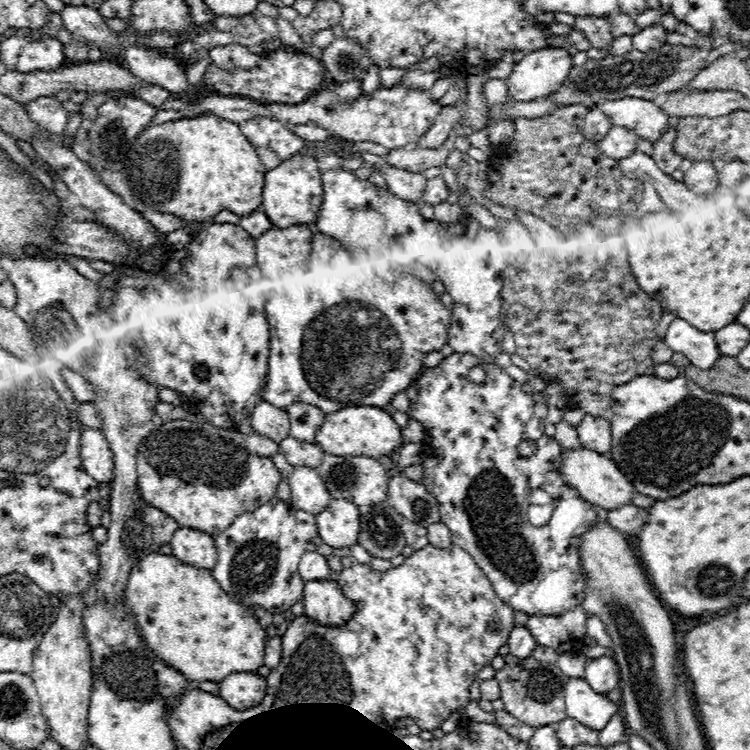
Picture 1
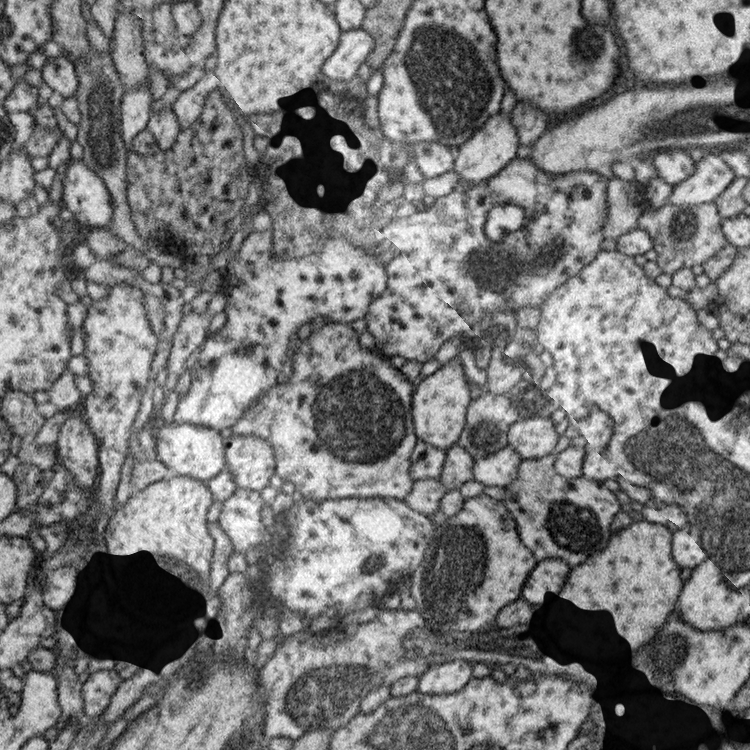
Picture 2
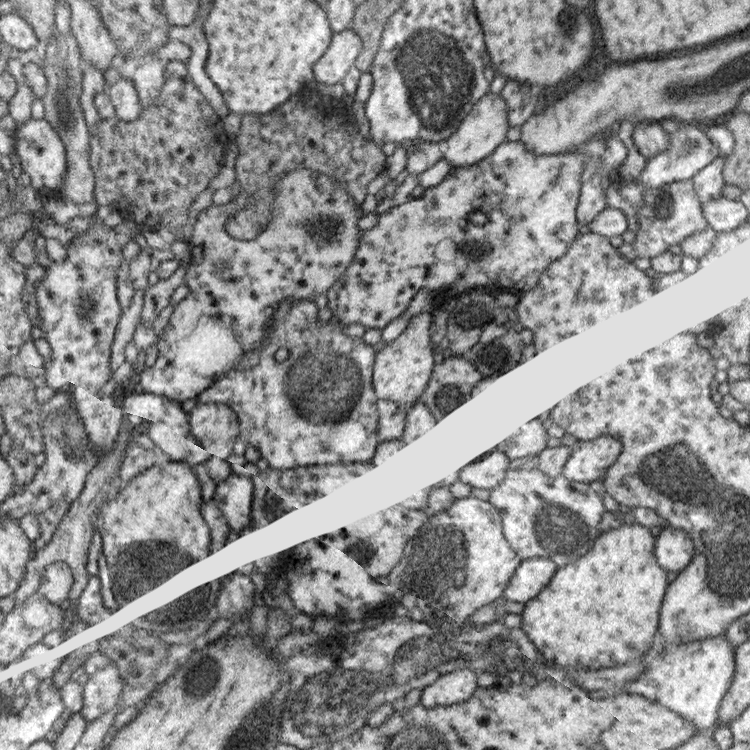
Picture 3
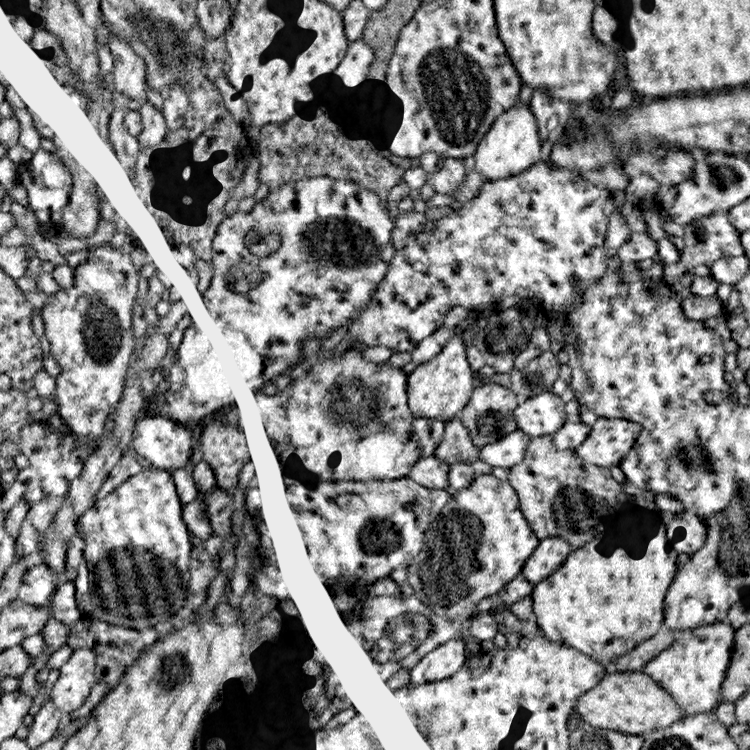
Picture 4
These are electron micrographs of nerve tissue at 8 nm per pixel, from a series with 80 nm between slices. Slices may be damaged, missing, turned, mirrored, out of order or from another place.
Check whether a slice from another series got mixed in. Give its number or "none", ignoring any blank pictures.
none

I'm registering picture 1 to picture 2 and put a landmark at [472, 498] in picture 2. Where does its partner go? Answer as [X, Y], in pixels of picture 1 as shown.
[274, 468]

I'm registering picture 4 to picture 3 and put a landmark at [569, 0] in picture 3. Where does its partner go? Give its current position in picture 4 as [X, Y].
[600, 27]

